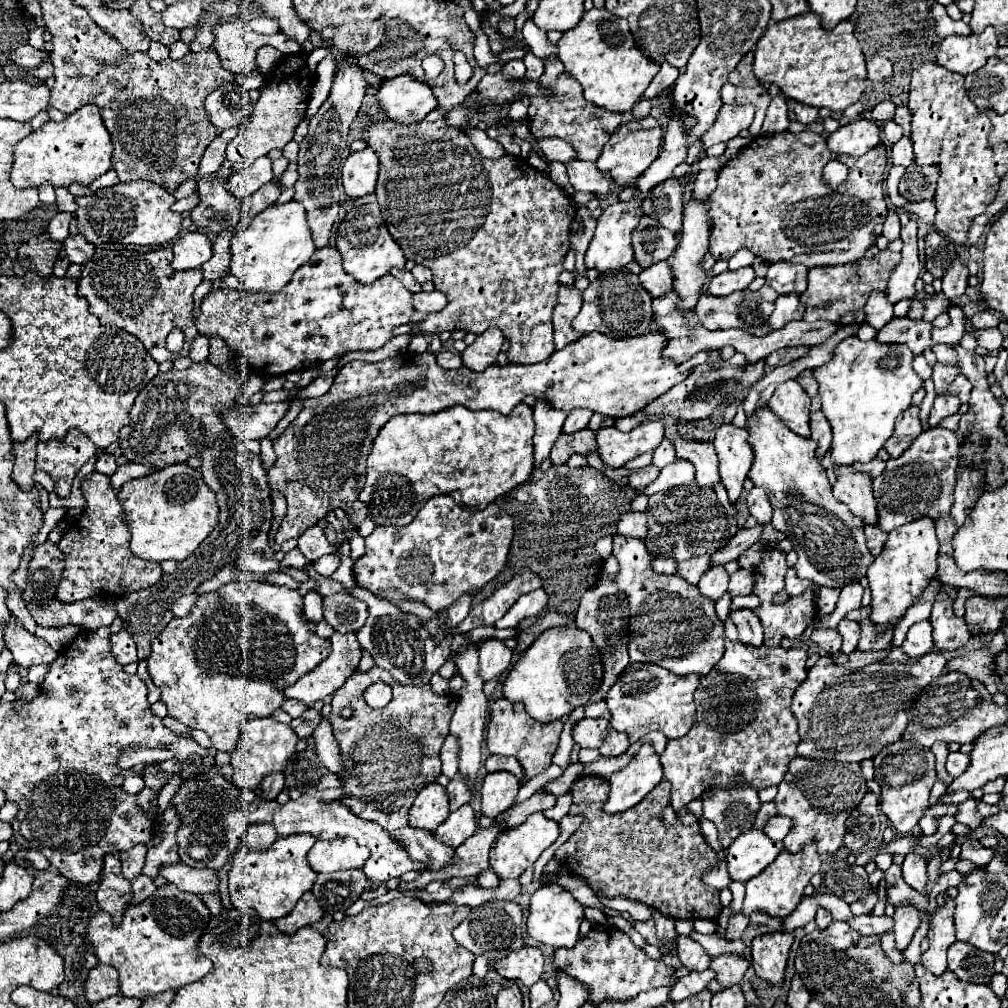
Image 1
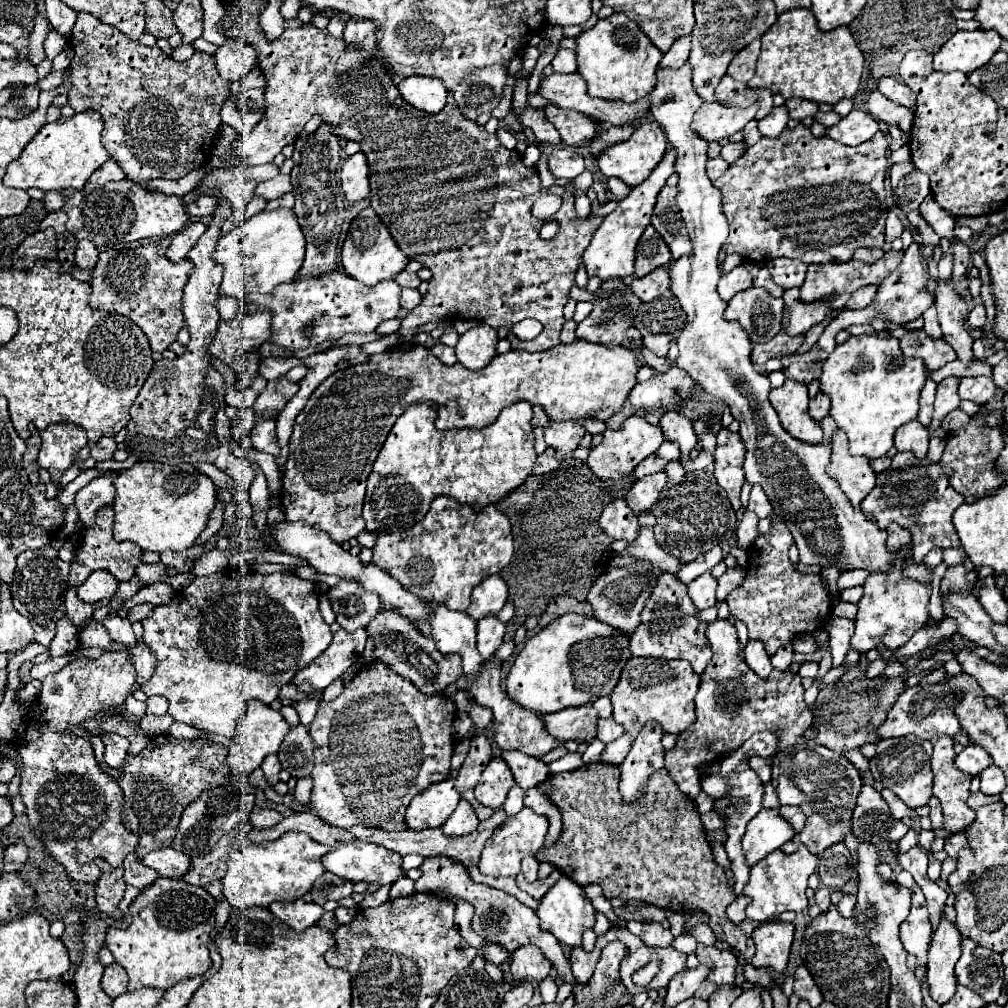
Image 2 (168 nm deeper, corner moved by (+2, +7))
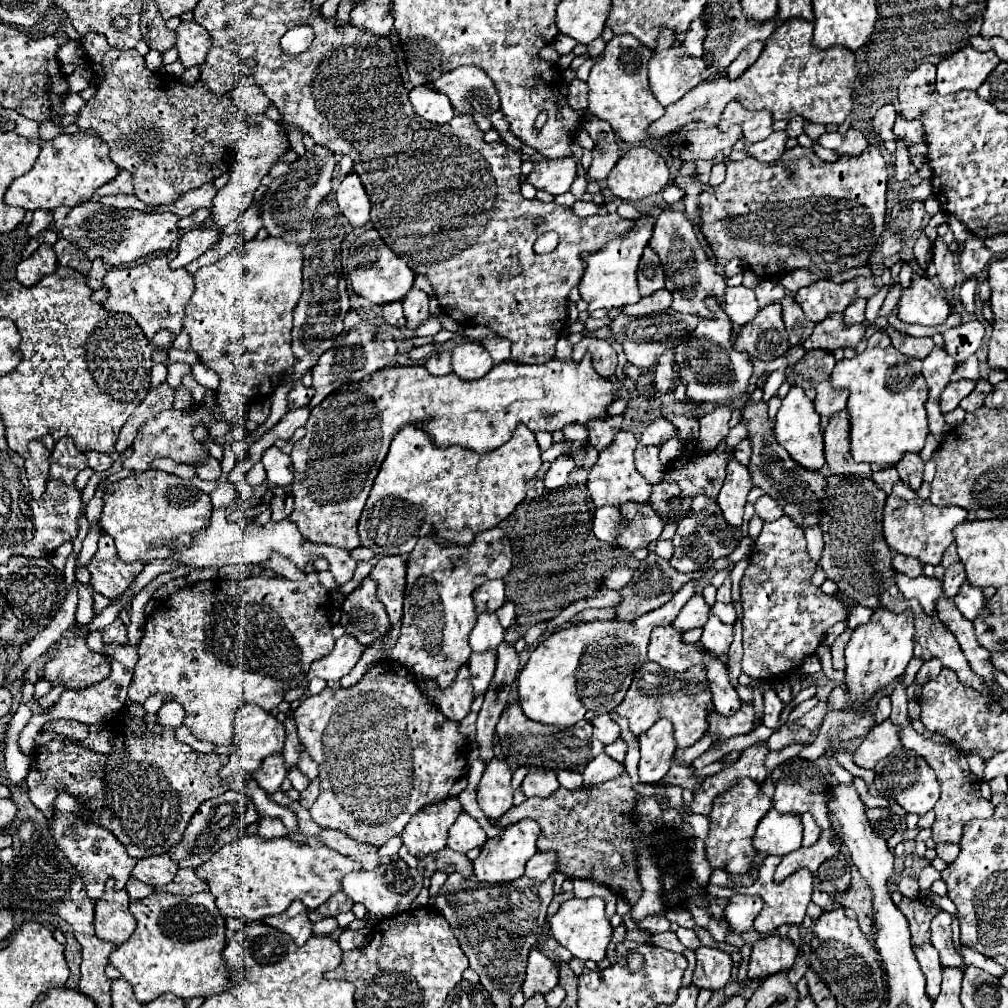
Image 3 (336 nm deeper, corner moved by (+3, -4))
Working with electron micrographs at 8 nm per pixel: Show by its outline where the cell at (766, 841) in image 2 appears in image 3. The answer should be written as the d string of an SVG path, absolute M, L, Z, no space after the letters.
M769 809L757 825L753 847L757 853L783 857L801 847L801 831L799 815L781 815L775 809Z

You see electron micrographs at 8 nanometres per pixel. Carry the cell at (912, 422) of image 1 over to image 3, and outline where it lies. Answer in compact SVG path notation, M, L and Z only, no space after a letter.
M907 453L903 455L903 459L895 465L899 477L907 483L911 483L911 487L917 491L919 485L921 485L921 479L923 479L923 459L921 455L915 455L915 453Z

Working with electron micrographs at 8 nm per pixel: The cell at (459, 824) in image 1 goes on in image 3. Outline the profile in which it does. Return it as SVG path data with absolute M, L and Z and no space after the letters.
M465 811L457 817L457 821L451 825L449 829L449 841L447 847L453 851L461 851L467 853L479 845L483 845L487 841L485 831L479 827L479 823L467 815Z

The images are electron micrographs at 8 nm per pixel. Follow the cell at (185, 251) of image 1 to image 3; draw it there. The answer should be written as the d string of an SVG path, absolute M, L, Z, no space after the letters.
M191 229L183 233L179 241L179 253L177 257L169 263L171 269L187 267L191 261L195 261L199 255L203 255L209 247L213 247L219 239L219 233L213 229Z

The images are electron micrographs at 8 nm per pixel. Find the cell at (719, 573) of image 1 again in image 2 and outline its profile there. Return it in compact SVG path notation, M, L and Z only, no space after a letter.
M710 572L698 576L696 580L692 580L692 584L688 584L688 596L698 610L714 606L716 604L716 578Z

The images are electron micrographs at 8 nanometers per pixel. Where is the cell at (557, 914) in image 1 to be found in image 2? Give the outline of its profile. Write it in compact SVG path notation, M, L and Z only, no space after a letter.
M562 876L550 888L550 892L540 900L536 914L540 918L540 928L546 932L552 932L562 944L568 944L568 946L582 946L582 932L588 928L594 928L594 922L596 922L596 908L592 906L590 898L584 894L584 888L574 880L568 880L566 876Z

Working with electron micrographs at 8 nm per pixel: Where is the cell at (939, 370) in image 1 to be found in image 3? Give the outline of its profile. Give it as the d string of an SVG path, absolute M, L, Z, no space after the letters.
M885 327L885 333L889 333L889 337L891 337L893 345L897 347L897 351L901 351L903 355L913 357L913 359L925 359L933 351L933 347L935 347L935 343L933 343L931 337L917 339L917 337L893 331L891 327Z

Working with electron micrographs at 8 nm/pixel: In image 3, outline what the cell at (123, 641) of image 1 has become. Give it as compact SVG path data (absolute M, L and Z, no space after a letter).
M115 619L111 625L107 625L103 631L103 641L105 643L115 643L115 645L127 645L129 639L127 639L127 627L123 625L121 619Z

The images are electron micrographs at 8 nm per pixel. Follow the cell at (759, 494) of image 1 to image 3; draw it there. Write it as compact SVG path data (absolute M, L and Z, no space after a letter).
M761 495L753 507L755 515L759 515L763 521L777 521L783 515L783 509L769 495Z

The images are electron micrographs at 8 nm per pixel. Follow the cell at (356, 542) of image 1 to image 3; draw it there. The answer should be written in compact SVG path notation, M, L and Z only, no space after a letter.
M365 577L341 605L339 625L343 625L345 633L353 635L361 645L369 645L389 629L389 617L383 603L377 601L375 591L375 581Z

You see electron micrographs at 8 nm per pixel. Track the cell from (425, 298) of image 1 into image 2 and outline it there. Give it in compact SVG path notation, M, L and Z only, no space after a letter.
M402 288L400 290L400 306L404 310L414 310L420 302L422 302L422 296L420 296L418 290L412 290L412 288Z

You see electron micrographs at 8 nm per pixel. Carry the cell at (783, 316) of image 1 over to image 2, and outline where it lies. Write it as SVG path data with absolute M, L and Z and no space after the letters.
M790 288L784 292L784 304L788 308L790 314L790 324L788 324L788 334L796 336L796 334L806 334L812 326L820 324L828 314L830 316L838 316L842 310L834 310L830 304L826 302L812 302L812 304L804 304L800 300L800 292L798 288Z

